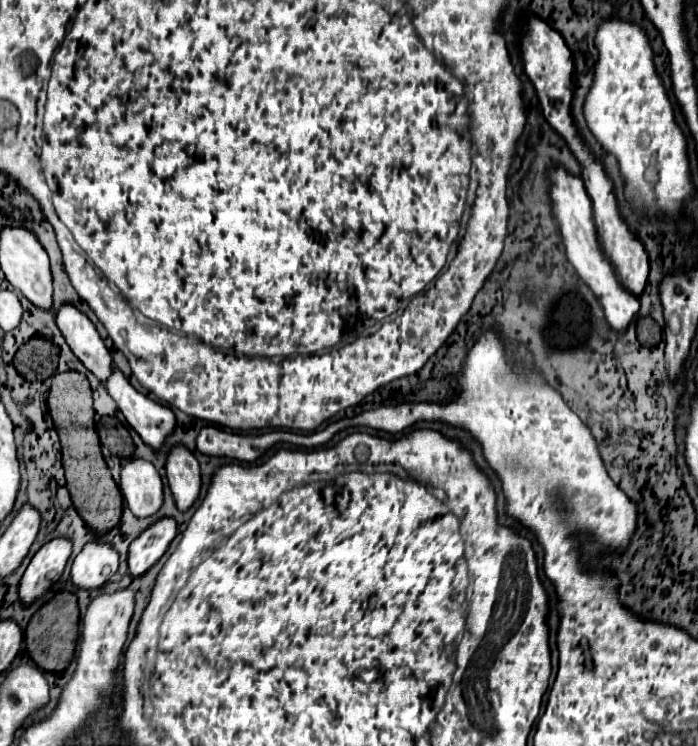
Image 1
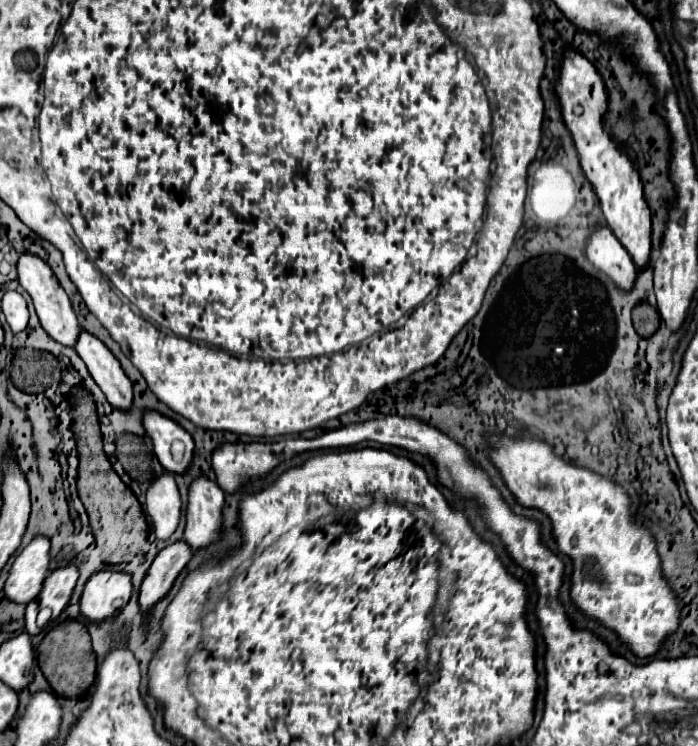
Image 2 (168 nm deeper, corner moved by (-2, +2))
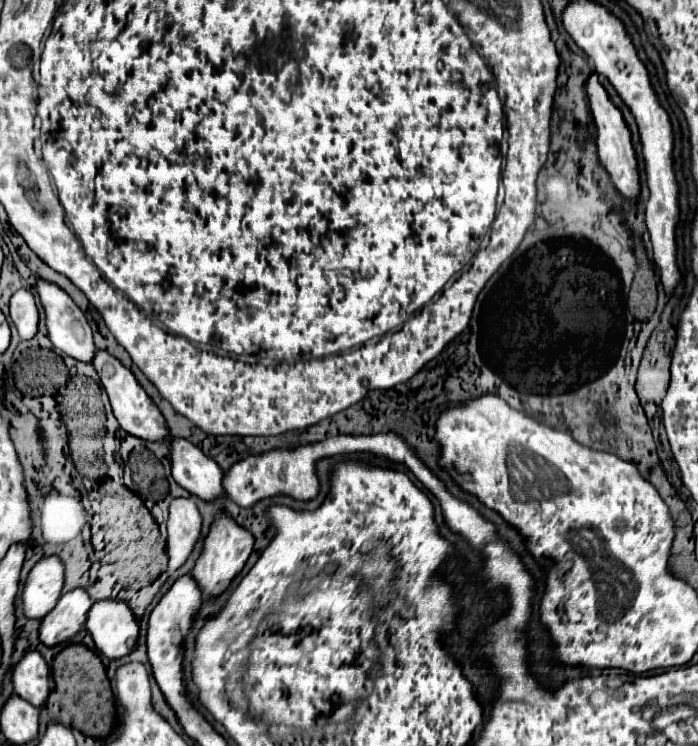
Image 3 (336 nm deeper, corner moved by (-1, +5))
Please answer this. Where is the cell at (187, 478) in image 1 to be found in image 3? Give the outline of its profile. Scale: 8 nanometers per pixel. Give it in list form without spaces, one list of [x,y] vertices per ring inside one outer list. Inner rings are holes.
[[[221,513],[213,523],[209,537],[203,543],[203,553],[193,569],[193,579],[197,581],[203,595],[209,599],[217,599],[231,585],[231,581],[243,571],[251,551],[253,551],[253,535],[247,529],[235,525],[235,521],[227,513]]]

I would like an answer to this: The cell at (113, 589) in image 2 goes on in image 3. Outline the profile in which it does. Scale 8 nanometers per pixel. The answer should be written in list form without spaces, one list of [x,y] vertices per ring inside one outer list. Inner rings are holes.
[[[121,601],[93,603],[87,619],[87,629],[93,635],[95,647],[107,659],[121,659],[137,649],[139,625],[131,609]]]

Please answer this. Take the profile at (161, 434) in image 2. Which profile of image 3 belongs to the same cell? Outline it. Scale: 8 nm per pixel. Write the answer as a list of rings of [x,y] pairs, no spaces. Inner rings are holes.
[[[175,439],[171,445],[173,479],[191,495],[203,501],[215,501],[225,495],[223,469],[201,453],[199,447],[187,439]]]

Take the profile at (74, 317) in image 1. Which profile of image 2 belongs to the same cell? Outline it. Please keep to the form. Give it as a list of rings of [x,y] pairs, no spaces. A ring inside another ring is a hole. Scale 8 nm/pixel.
[[[80,330],[74,350],[88,366],[90,376],[100,386],[108,402],[116,408],[128,408],[132,404],[132,382],[120,368],[120,362],[106,348],[102,340],[86,330]]]

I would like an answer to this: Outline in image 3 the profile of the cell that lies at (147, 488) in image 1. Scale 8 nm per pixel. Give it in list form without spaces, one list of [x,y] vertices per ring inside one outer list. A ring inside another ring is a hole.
[[[173,499],[169,507],[169,521],[167,521],[167,555],[169,555],[169,569],[175,571],[189,559],[195,543],[201,539],[201,525],[203,519],[195,505],[195,499]]]

